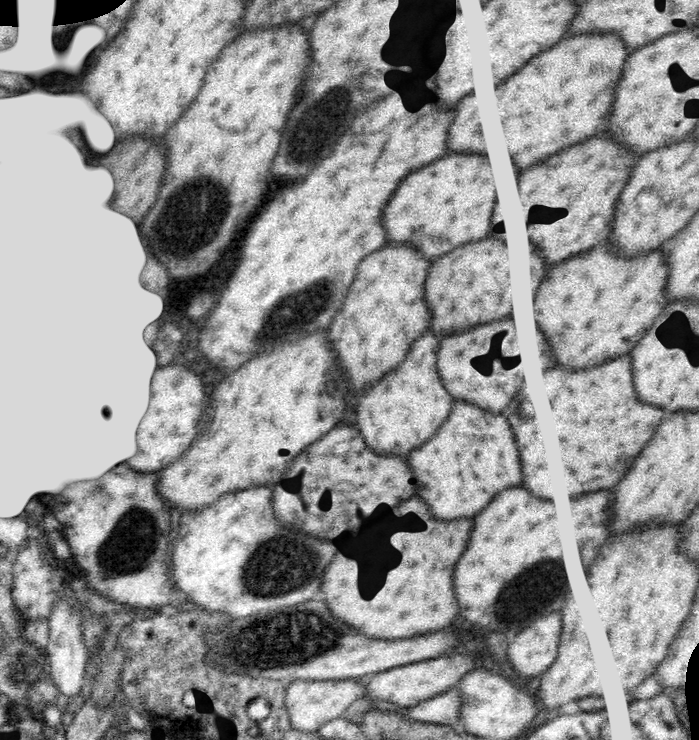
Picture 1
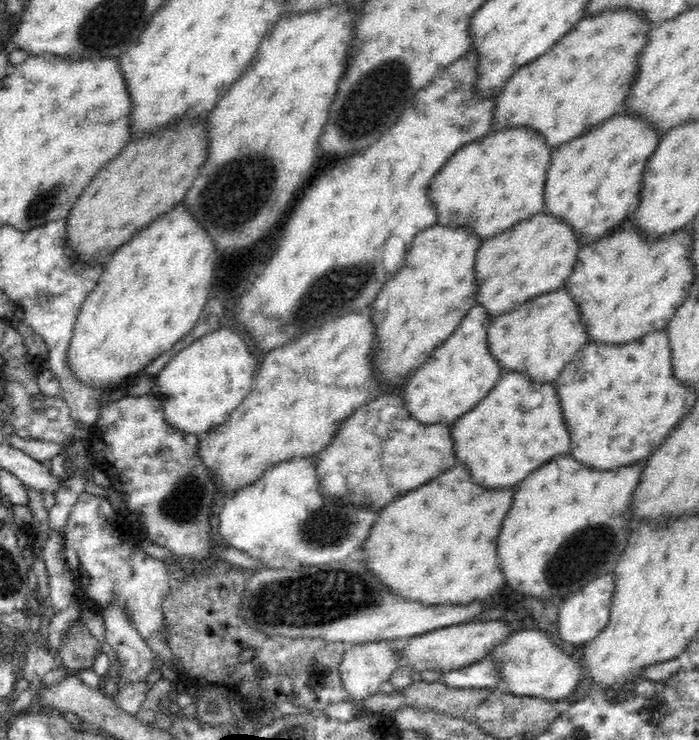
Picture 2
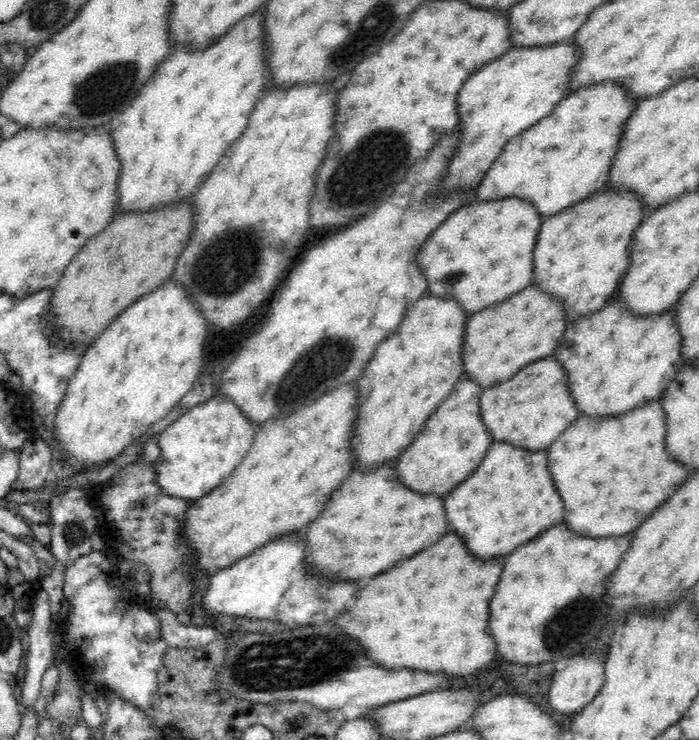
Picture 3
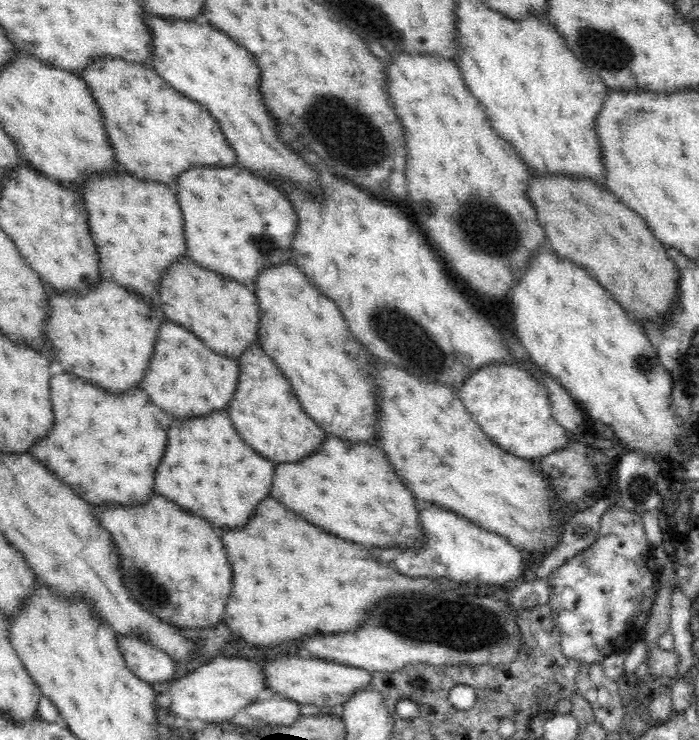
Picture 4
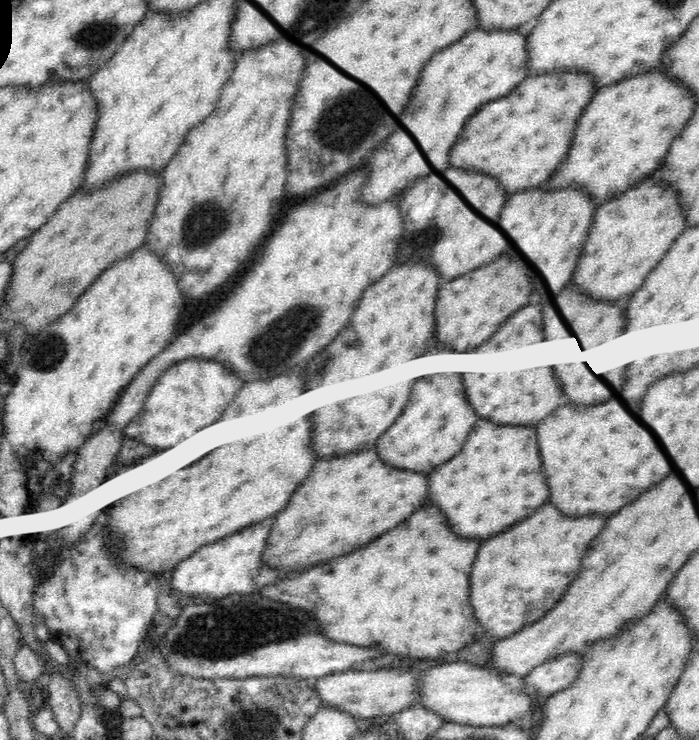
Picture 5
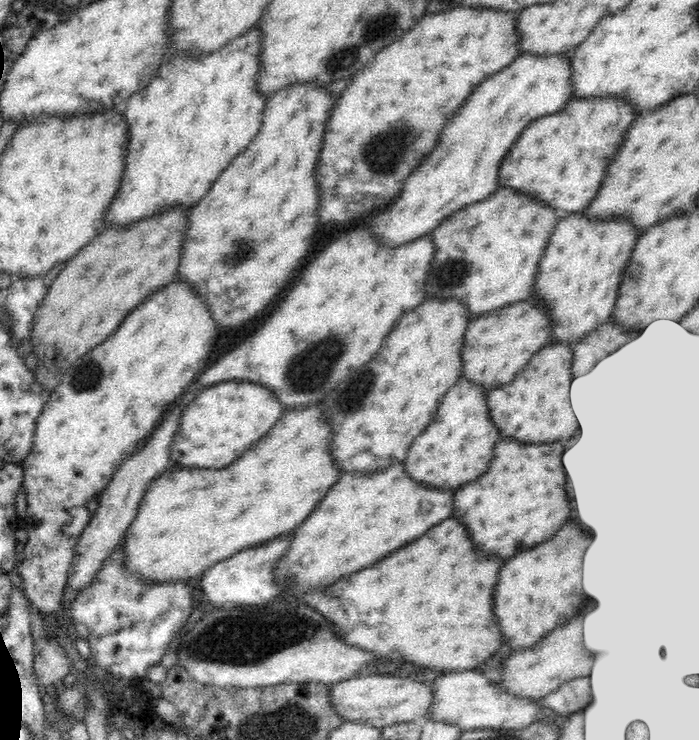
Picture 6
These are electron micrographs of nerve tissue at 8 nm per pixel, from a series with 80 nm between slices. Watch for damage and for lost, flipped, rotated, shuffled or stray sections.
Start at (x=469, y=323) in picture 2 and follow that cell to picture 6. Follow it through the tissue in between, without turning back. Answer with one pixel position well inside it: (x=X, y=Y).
(x=456, y=448)

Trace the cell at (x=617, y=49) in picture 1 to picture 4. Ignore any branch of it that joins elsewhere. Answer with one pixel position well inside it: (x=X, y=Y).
(x=155, y=134)

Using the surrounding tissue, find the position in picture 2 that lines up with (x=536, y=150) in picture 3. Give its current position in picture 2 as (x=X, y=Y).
(x=539, y=87)

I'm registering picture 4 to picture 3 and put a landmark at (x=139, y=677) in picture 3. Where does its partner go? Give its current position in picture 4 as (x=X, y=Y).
(x=577, y=632)

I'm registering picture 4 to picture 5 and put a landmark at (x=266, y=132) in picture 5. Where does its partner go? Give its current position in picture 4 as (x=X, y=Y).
(x=435, y=149)

